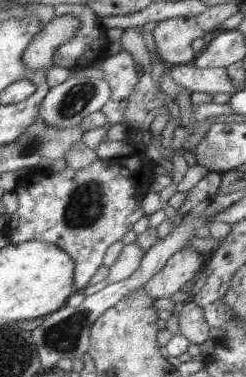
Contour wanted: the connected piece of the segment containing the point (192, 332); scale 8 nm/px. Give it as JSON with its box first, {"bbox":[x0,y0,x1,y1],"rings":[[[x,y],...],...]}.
{"bbox":[177,299,210,344],"rings":[[[192,299],[183,303],[179,314],[177,319],[179,333],[188,340],[189,344],[202,344],[208,339],[208,336],[210,336],[209,325],[204,320],[202,308]]]}

